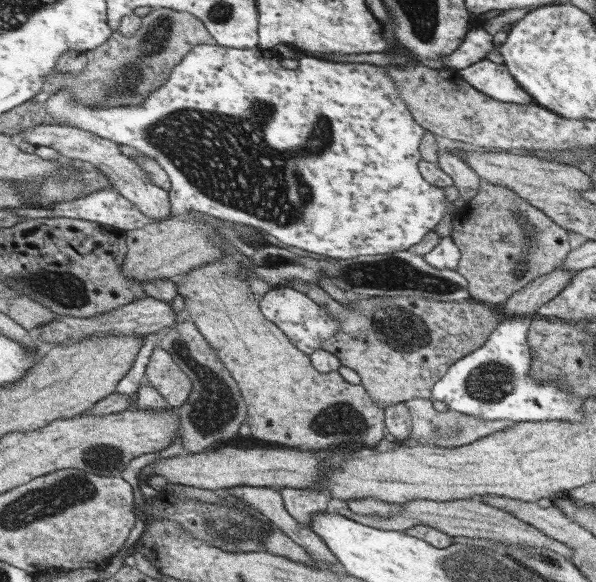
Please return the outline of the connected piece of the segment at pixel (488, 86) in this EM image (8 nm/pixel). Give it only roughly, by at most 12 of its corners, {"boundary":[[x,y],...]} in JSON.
{"boundary":[[481,59],[459,77],[497,101],[533,105],[505,65]]}

